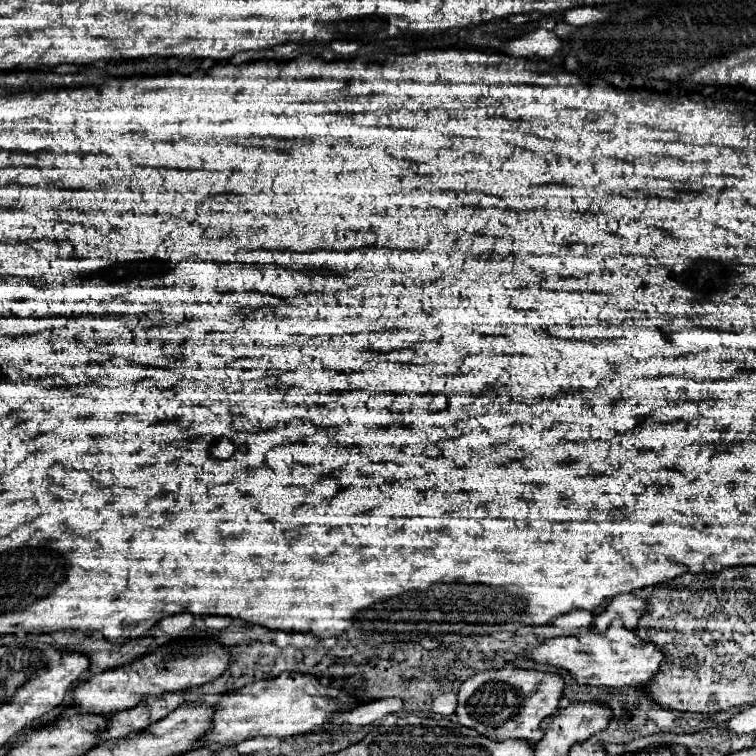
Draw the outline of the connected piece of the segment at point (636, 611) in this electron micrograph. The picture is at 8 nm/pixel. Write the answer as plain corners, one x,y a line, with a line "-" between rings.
633,593
627,595
615,595
611,603
593,619
593,627
597,631
605,631
613,619
619,619
625,629
633,629
637,625
637,619
641,617
641,611
645,611
645,601

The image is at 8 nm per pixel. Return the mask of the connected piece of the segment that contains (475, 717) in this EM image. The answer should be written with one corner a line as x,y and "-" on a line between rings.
507,665
497,671
483,671
461,683
457,693
457,719
461,725
475,729
493,741
525,739
527,743
541,741
541,721
557,713
557,703
563,695
563,679
555,673
527,671

